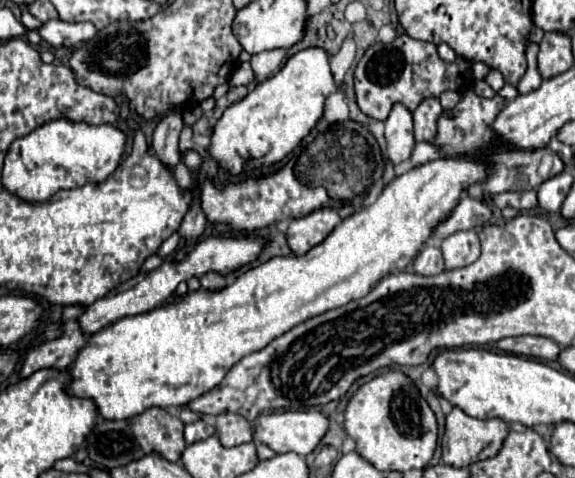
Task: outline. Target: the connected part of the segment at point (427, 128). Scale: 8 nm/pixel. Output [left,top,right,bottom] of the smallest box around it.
[414,98,442,142]

